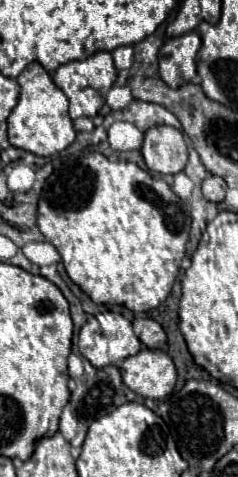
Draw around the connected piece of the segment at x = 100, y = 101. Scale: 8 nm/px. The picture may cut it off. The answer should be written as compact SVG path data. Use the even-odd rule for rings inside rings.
M100 51L83 61L71 61L61 65L55 75L53 81L59 89L63 89L63 93L69 99L69 115L71 119L77 117L95 117L101 107L105 105L105 96L109 89L113 87L117 79L117 69L115 69L113 57L109 51Z

